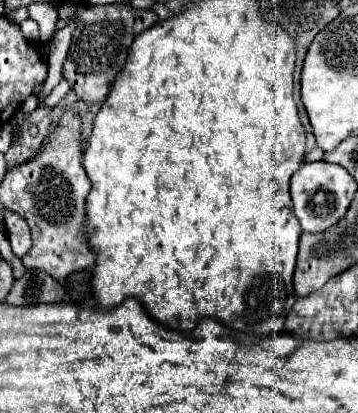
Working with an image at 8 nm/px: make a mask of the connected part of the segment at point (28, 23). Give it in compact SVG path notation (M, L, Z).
M26 19L20 27L22 27L22 33L26 35L28 41L38 41L40 39L40 35L38 35L38 23L34 23L32 19Z

